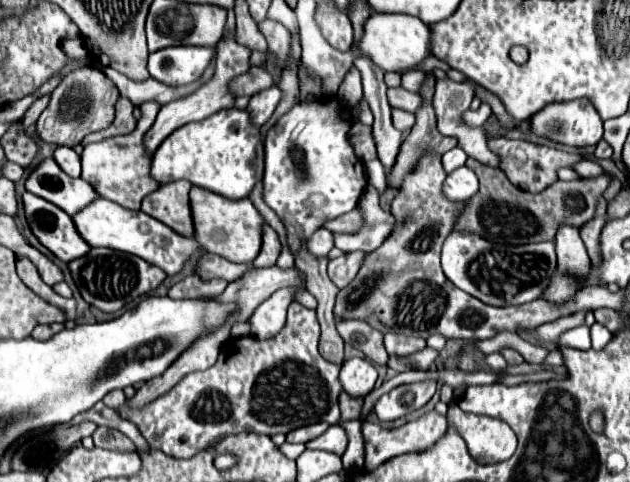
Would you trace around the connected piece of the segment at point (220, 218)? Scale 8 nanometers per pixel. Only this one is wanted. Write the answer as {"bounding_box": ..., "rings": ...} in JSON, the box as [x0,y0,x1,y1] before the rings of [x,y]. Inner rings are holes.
{"bounding_box":[191,187,265,263],"rings":[[[191,187],[191,211],[195,219],[195,239],[199,245],[215,255],[227,257],[235,263],[253,263],[263,243],[265,219],[255,209],[251,199],[227,199],[203,187]]]}

